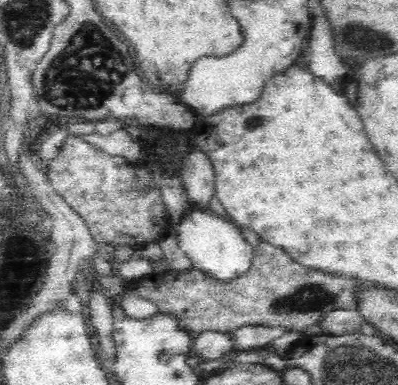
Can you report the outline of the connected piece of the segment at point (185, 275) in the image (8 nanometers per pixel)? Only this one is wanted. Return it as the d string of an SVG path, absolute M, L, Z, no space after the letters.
M260 240L253 250L252 268L238 279L217 280L207 273L195 269L154 271L145 274L140 279L125 282L124 291L119 295L118 300L127 295L138 295L138 297L154 303L158 308L159 315L170 315L178 319L181 328L188 332L193 339L208 331L230 335L234 330L242 328L241 326L284 328L285 333L298 332L305 338L316 335L320 320L332 310L356 309L357 297L354 291L356 288L356 279L310 269L306 265L296 262L290 253L282 247Z

